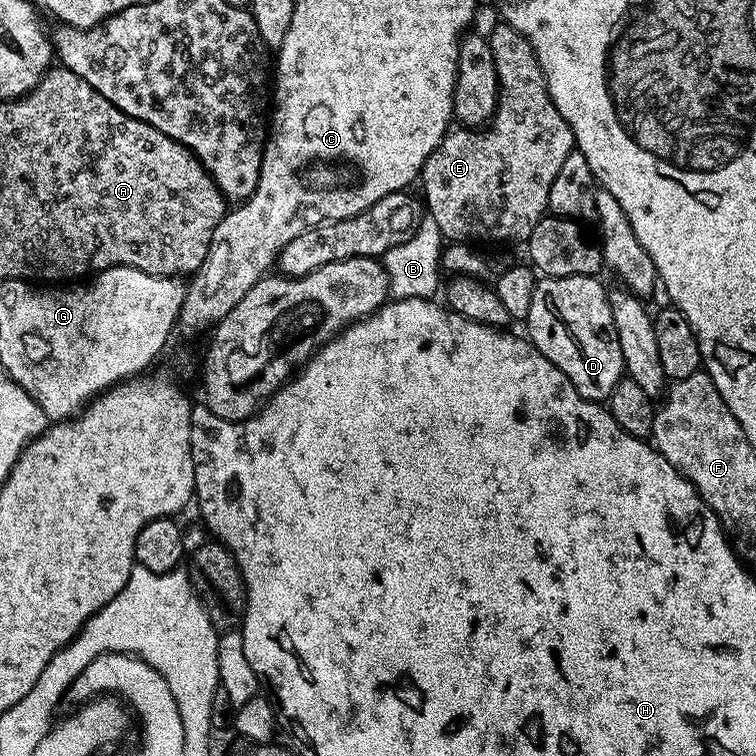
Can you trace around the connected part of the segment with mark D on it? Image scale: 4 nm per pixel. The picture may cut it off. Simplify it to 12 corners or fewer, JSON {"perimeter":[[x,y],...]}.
{"perimeter":[[537,279],[527,339],[587,400],[625,379],[609,289]]}

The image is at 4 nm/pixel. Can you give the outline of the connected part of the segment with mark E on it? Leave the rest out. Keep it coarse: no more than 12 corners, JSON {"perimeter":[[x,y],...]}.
{"perimeter":[[528,39],[418,180],[445,241],[527,242],[576,139]]}

